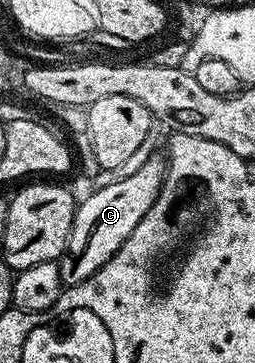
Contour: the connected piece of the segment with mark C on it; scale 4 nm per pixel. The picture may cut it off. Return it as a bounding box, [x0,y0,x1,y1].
[58,154,167,287]

